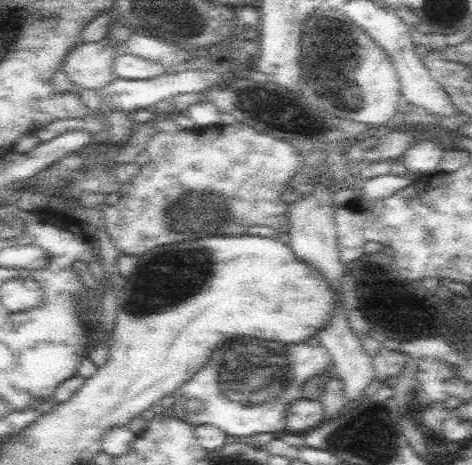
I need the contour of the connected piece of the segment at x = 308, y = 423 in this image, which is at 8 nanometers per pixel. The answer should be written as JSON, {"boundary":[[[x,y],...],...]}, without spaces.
{"boundary":[[[296,400],[286,415],[286,429],[292,434],[308,432],[324,422],[324,404],[322,400]]]}

